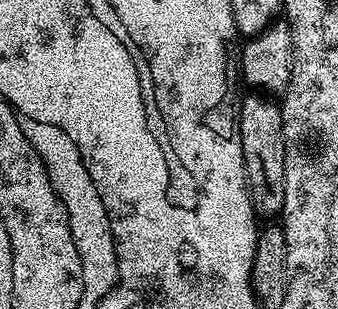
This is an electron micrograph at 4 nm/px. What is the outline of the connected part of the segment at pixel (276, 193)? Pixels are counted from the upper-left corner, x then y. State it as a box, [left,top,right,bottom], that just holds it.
[238,92,286,219]

